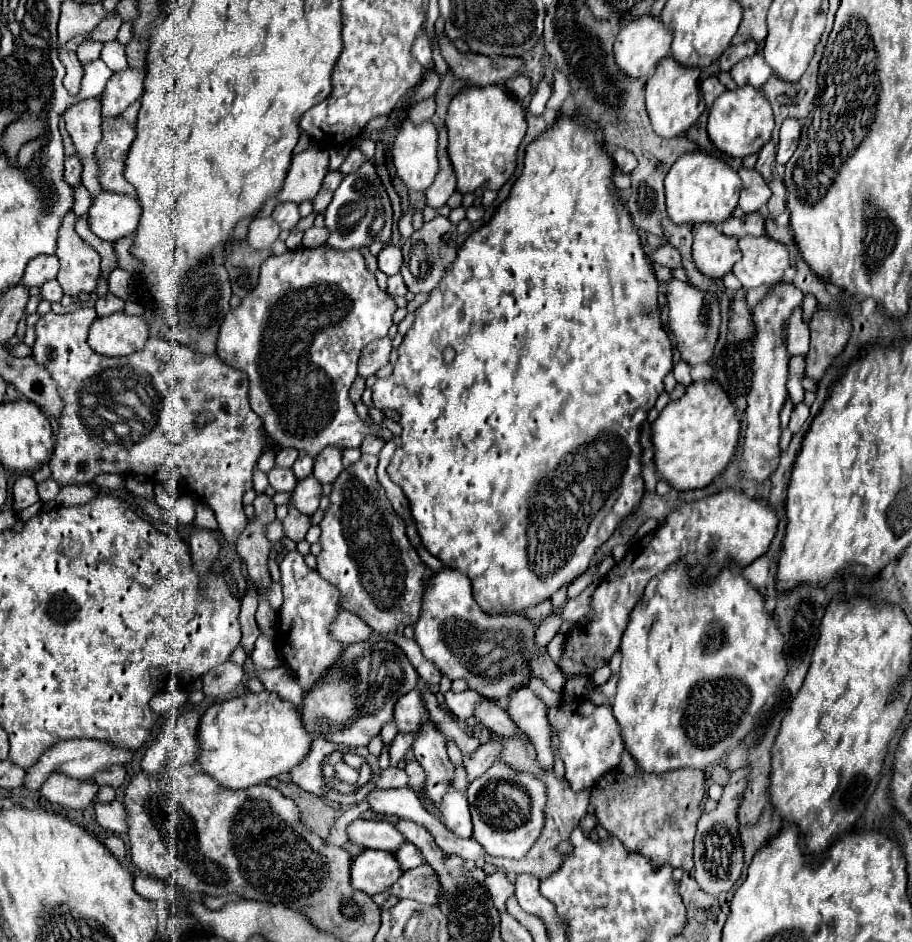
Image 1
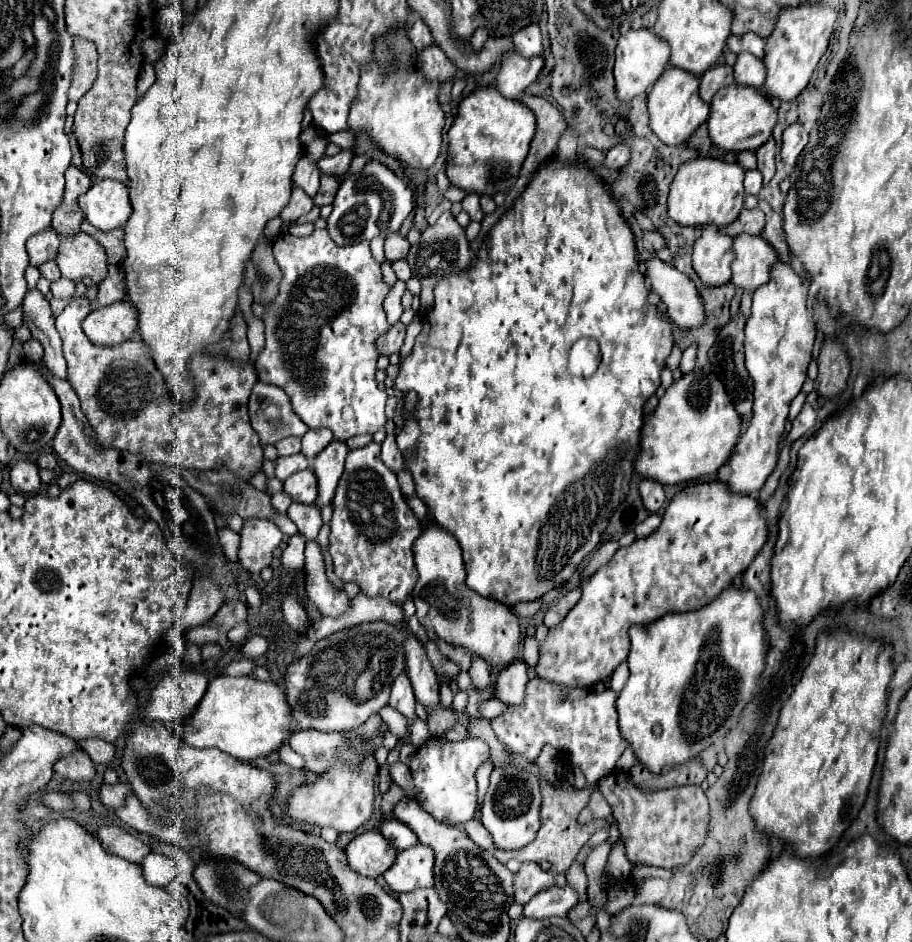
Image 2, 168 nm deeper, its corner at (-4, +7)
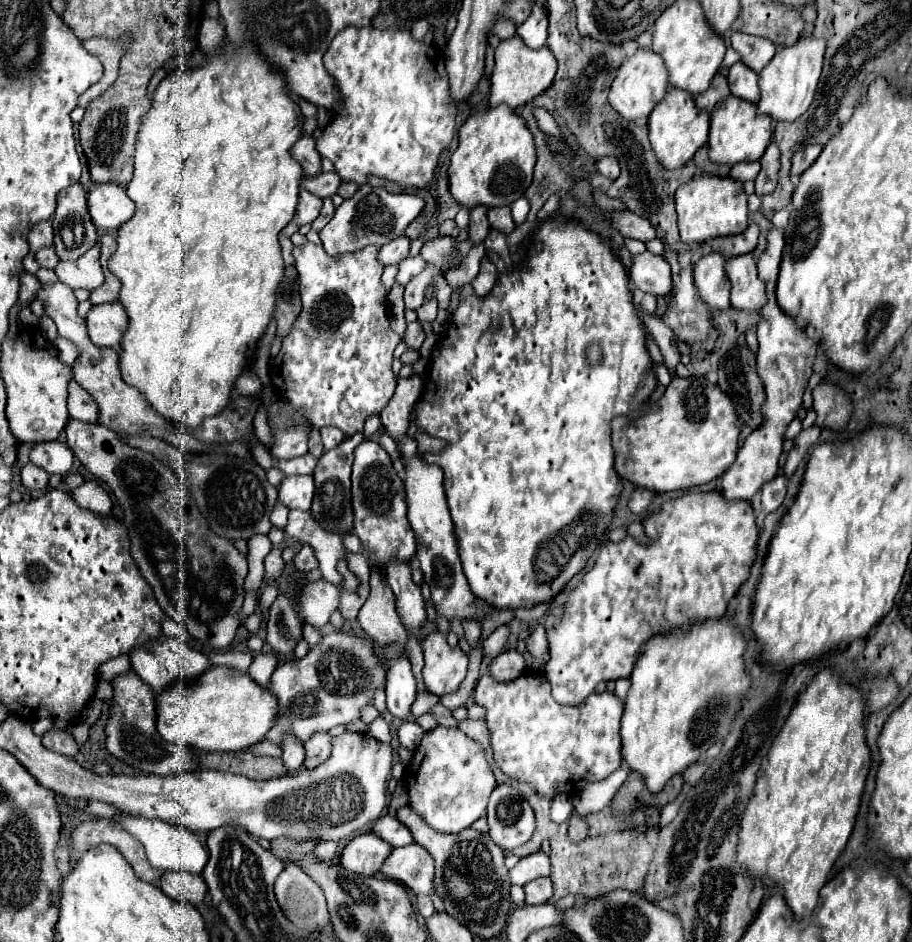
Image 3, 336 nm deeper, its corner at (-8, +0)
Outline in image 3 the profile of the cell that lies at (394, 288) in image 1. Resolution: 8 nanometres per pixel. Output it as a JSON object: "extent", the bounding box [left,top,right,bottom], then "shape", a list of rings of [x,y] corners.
{"extent":[396,255,424,285],"shape":[[[416,255],[416,257],[408,257],[406,261],[402,261],[398,267],[400,267],[400,271],[398,271],[398,275],[396,275],[396,283],[400,283],[400,285],[406,285],[412,277],[416,277],[418,273],[422,273],[422,269],[424,269],[424,259],[420,257],[420,255]]]}

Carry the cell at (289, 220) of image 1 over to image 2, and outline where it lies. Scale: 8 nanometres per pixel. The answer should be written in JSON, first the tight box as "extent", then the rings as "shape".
{"extent":[280,186,314,220],"shape":[[[298,186],[292,188],[292,198],[288,202],[288,206],[280,212],[280,218],[282,220],[296,220],[300,216],[304,216],[306,212],[310,212],[310,208],[314,206],[312,198]]]}

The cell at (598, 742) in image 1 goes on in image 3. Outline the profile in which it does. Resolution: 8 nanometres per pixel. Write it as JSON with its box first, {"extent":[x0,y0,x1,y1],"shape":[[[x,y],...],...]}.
{"extent":[474,669,624,799],"shape":[[[526,669],[524,675],[512,679],[510,683],[498,683],[492,679],[492,675],[482,675],[474,687],[474,701],[486,709],[490,745],[500,771],[516,781],[528,783],[540,797],[552,799],[562,791],[572,793],[572,787],[602,781],[622,765],[620,717],[624,711],[624,703],[614,693],[594,693],[582,705],[566,707],[554,701],[550,693],[550,683],[544,673]]]}

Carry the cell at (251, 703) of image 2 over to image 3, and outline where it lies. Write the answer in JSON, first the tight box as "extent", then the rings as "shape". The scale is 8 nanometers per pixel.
{"extent":[156,665,276,751],"shape":[[[212,665],[194,683],[174,683],[166,691],[156,693],[156,727],[162,739],[170,743],[182,743],[200,751],[244,751],[254,743],[264,741],[266,733],[274,725],[276,697],[252,681],[246,673],[240,673],[226,665]]]}

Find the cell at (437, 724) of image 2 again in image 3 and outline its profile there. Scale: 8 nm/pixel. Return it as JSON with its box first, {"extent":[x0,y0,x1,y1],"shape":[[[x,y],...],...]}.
{"extent":[412,689,440,717],"shape":[[[420,689],[418,695],[416,695],[416,701],[414,701],[414,705],[412,705],[412,713],[414,713],[414,717],[420,717],[420,715],[428,713],[430,707],[436,705],[438,701],[440,701],[438,695],[430,695],[430,693],[426,693],[424,689]]]}

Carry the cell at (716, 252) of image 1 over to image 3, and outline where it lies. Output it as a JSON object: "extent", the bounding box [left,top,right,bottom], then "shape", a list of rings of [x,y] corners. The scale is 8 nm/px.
{"extent":[694,253,730,311],"shape":[[[708,253],[696,263],[694,283],[700,299],[710,309],[722,311],[730,307],[730,281],[724,273],[724,257],[720,253]]]}

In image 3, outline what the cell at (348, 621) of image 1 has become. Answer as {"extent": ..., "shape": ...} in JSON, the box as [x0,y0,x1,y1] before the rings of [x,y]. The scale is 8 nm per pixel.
{"extent":[296,579,340,629],"shape":[[[318,579],[314,583],[306,583],[302,589],[298,589],[296,607],[304,621],[316,629],[324,627],[330,621],[330,615],[340,605],[340,591],[336,585]]]}

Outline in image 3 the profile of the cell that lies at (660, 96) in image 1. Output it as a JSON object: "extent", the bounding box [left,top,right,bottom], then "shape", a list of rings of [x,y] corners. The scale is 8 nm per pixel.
{"extent":[648,87,710,169],"shape":[[[670,87],[666,97],[654,107],[654,111],[648,117],[650,145],[662,167],[666,169],[684,167],[694,157],[694,153],[706,145],[708,125],[710,125],[710,117],[702,117],[702,111],[696,109],[692,95],[688,91],[678,91]]]}

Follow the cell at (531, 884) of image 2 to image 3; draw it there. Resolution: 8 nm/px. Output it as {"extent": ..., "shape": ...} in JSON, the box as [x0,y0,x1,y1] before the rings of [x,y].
{"extent":[510,851,550,885],"shape":[[[538,851],[534,855],[522,857],[514,869],[510,869],[510,881],[512,885],[526,885],[532,879],[548,877],[550,875],[550,859],[544,851]]]}

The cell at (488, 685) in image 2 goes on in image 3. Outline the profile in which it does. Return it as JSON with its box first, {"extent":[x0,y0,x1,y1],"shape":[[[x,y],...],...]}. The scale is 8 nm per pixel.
{"extent":[462,619,480,645],"shape":[[[466,619],[466,623],[462,623],[464,627],[464,635],[466,635],[466,641],[468,645],[478,645],[480,641],[480,621],[478,619]]]}

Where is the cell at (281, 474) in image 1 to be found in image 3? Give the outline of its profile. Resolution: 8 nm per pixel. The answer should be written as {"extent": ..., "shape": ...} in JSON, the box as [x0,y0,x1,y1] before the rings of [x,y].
{"extent":[278,453,316,475],"shape":[[[306,453],[300,455],[298,459],[282,459],[278,461],[278,467],[284,471],[284,475],[312,475],[316,459],[310,453]]]}

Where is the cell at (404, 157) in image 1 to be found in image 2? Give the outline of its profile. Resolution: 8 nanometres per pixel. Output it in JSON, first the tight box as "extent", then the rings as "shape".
{"extent":[350,64,444,170],"shape":[[[370,64],[362,70],[358,84],[358,98],[350,110],[350,130],[366,130],[368,136],[390,156],[400,158],[410,168],[428,170],[438,154],[442,144],[442,128],[444,128],[444,112],[436,100],[440,84],[436,80],[424,82],[418,72],[406,74],[388,68],[386,74],[376,64]]]}

